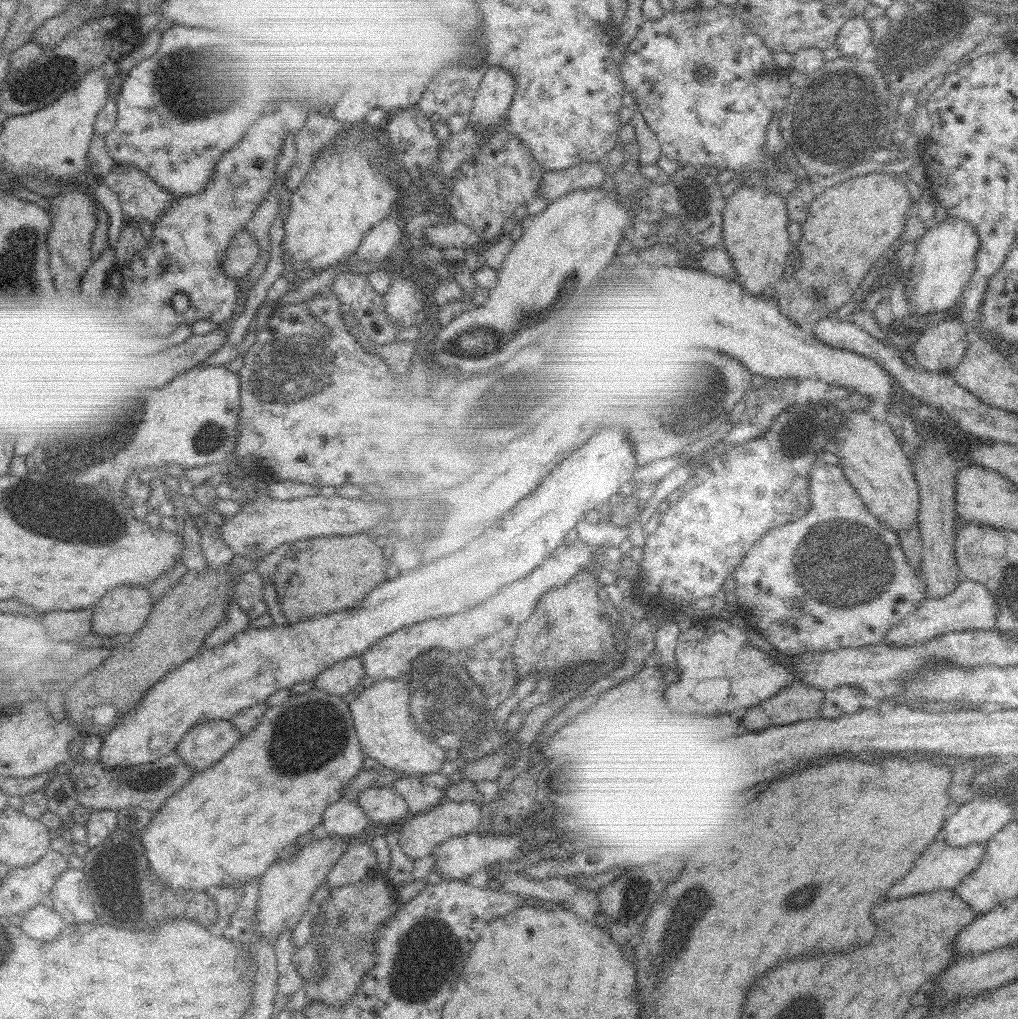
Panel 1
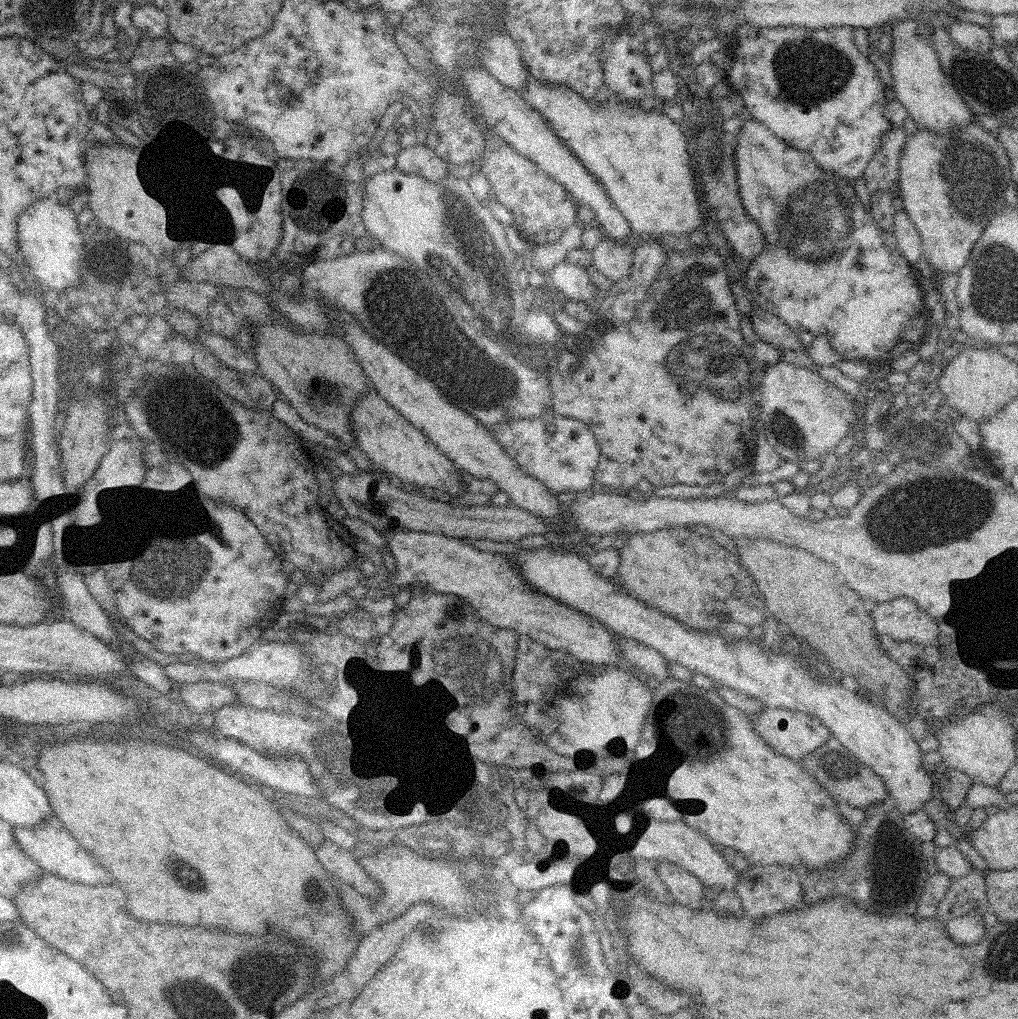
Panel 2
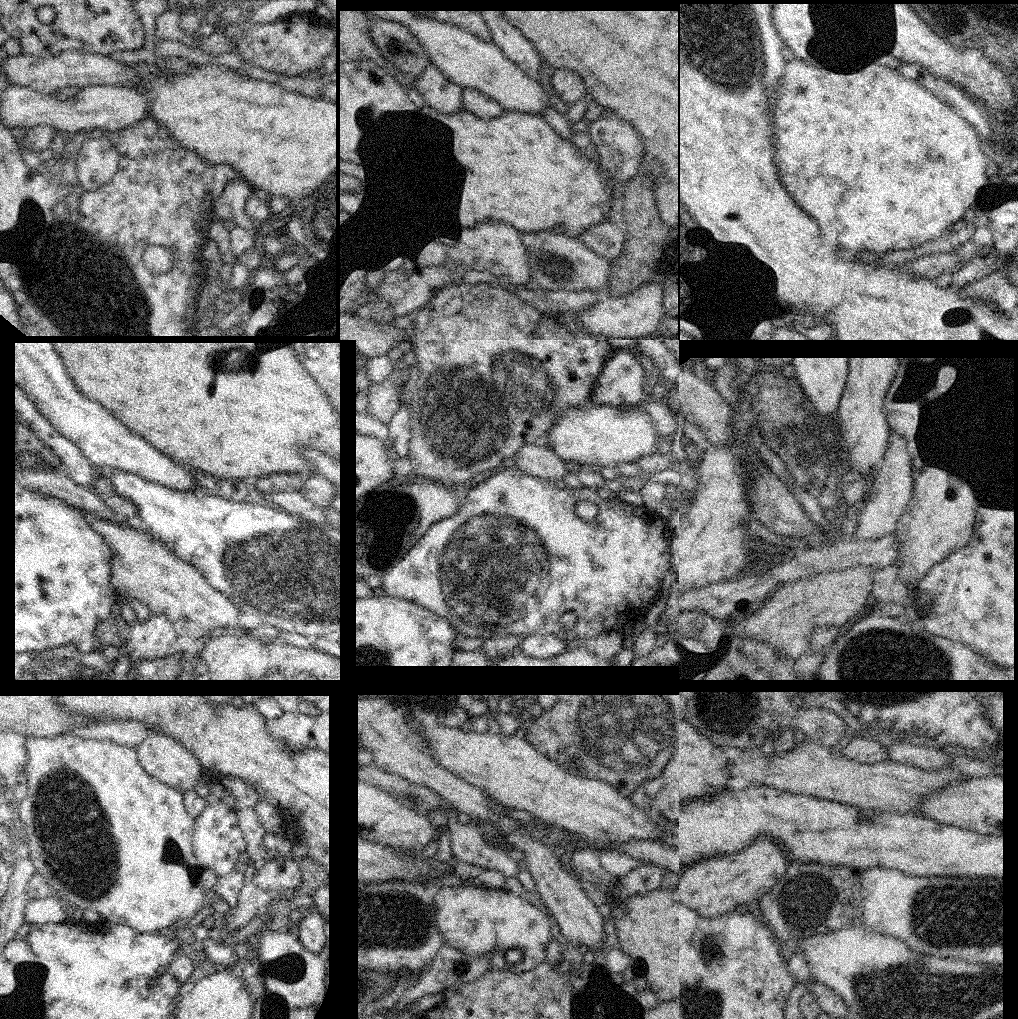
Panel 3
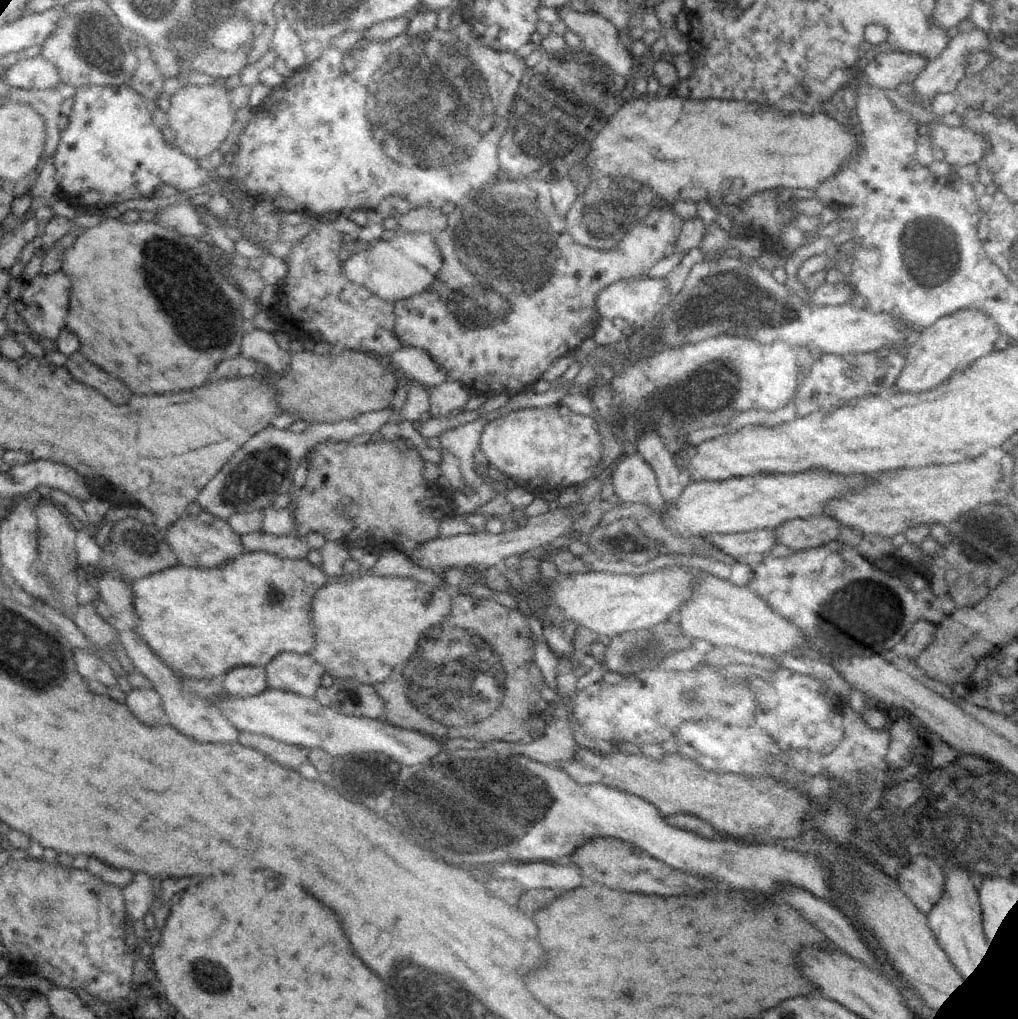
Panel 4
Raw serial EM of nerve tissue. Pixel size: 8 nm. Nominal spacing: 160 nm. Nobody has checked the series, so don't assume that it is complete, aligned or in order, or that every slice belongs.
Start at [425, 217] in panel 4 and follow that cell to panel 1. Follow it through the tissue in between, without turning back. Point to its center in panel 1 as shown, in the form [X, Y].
[154, 372]

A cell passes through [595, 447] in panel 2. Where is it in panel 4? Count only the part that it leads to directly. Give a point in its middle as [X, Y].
[545, 450]

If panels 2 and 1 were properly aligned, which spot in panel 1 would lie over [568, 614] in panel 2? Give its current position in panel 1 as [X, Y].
[449, 614]

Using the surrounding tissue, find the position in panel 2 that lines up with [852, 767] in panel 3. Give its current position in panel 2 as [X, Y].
[234, 320]

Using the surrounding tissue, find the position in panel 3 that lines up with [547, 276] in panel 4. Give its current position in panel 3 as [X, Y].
[424, 370]

